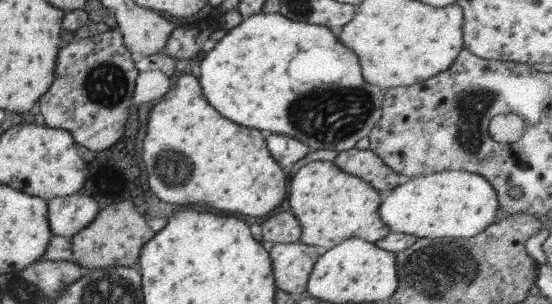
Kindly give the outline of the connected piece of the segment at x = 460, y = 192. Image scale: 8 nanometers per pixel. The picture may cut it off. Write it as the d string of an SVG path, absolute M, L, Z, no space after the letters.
M465 170L411 177L382 196L378 213L391 233L413 235L421 239L471 238L495 222L498 200L495 189L481 175Z

